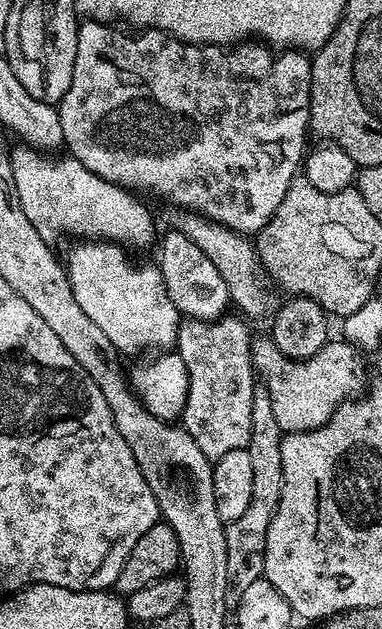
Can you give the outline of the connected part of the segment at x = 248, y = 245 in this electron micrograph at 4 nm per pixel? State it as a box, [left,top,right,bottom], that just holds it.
[167,208,277,318]

